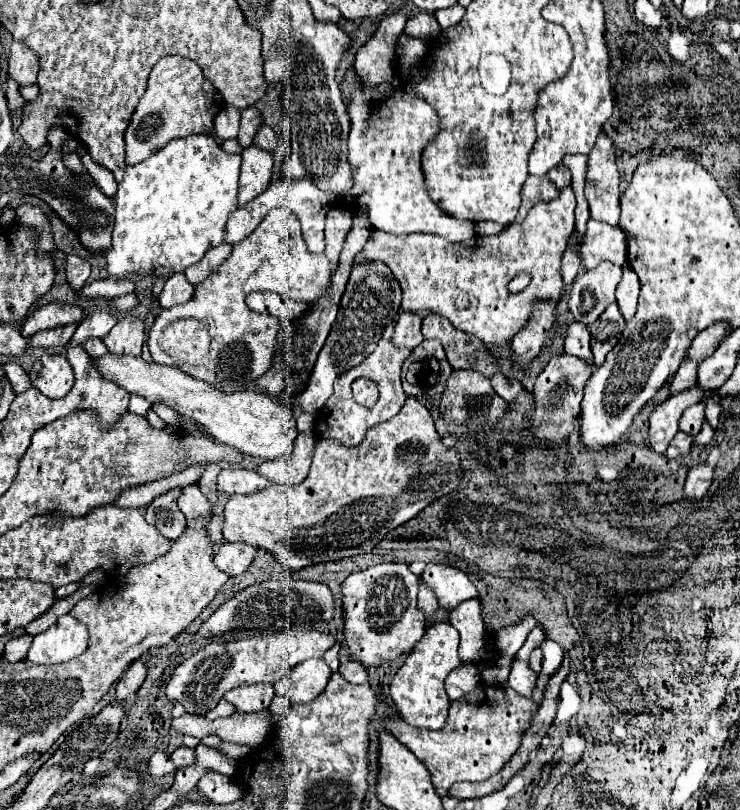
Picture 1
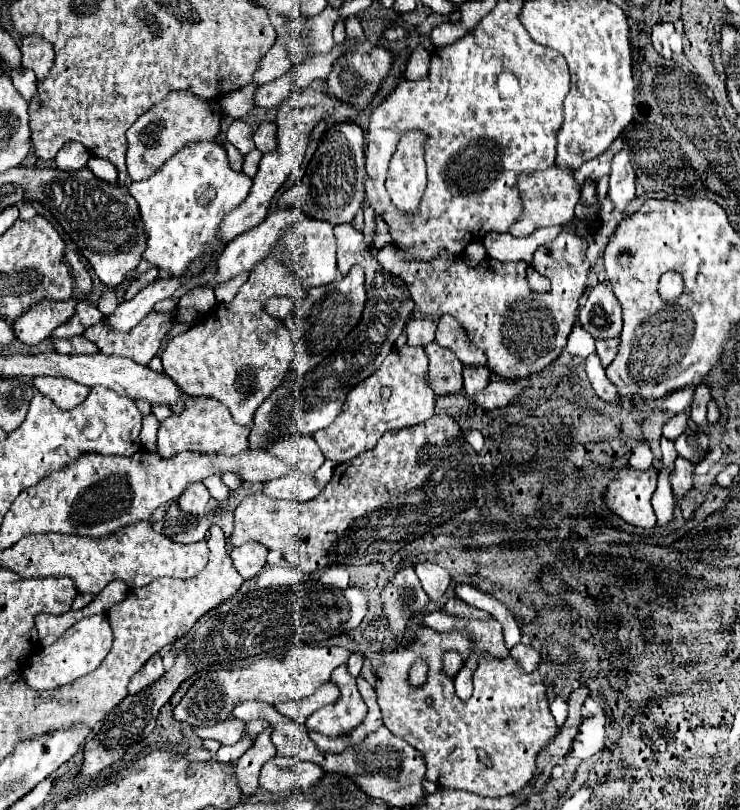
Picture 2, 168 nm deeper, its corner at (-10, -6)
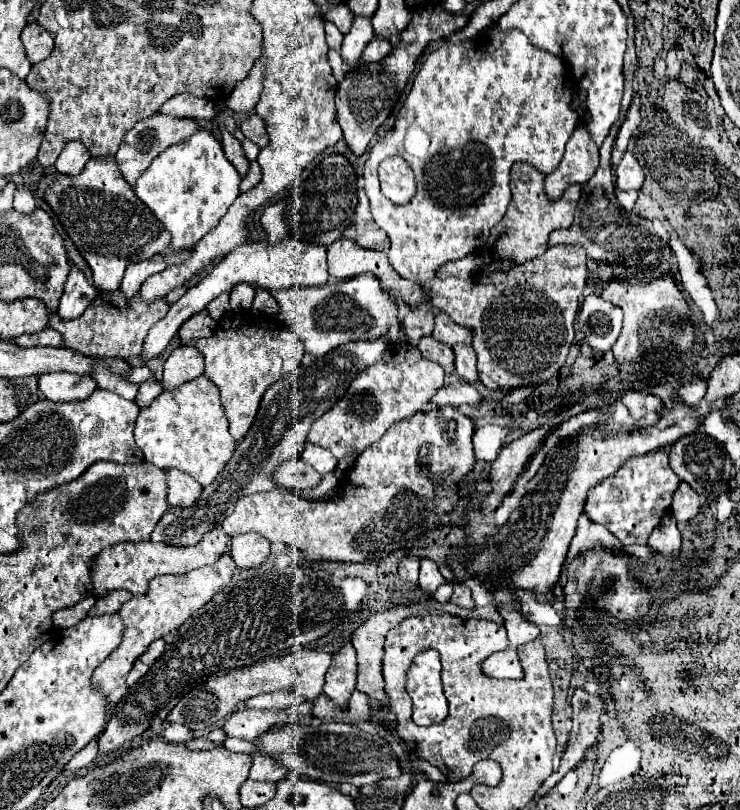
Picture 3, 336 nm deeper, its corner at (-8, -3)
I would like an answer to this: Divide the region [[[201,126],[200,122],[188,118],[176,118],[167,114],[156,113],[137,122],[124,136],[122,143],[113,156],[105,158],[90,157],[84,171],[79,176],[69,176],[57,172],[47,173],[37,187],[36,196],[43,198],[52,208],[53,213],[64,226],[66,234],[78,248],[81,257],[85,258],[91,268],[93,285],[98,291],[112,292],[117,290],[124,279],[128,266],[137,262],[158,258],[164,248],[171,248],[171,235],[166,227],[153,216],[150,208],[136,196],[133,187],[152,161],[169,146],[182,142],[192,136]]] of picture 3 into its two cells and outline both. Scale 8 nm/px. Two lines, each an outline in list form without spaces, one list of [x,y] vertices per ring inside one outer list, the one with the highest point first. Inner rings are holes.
[[[156,113],[137,122],[124,136],[122,143],[115,154],[117,166],[121,175],[129,186],[135,187],[136,181],[142,173],[148,169],[152,161],[164,152],[169,146],[182,142],[185,138],[192,136],[201,126],[200,122],[188,118],[176,118],[167,114]]]
[[[90,157],[84,171],[79,176],[69,176],[57,172],[47,173],[37,187],[36,196],[43,198],[52,208],[53,213],[64,226],[66,234],[78,248],[81,257],[85,258],[91,268],[93,285],[98,291],[112,292],[117,290],[124,279],[128,266],[137,262],[158,258],[164,248],[171,248],[171,235],[166,227],[153,216],[150,208],[136,196],[133,186],[123,179],[115,157]]]

